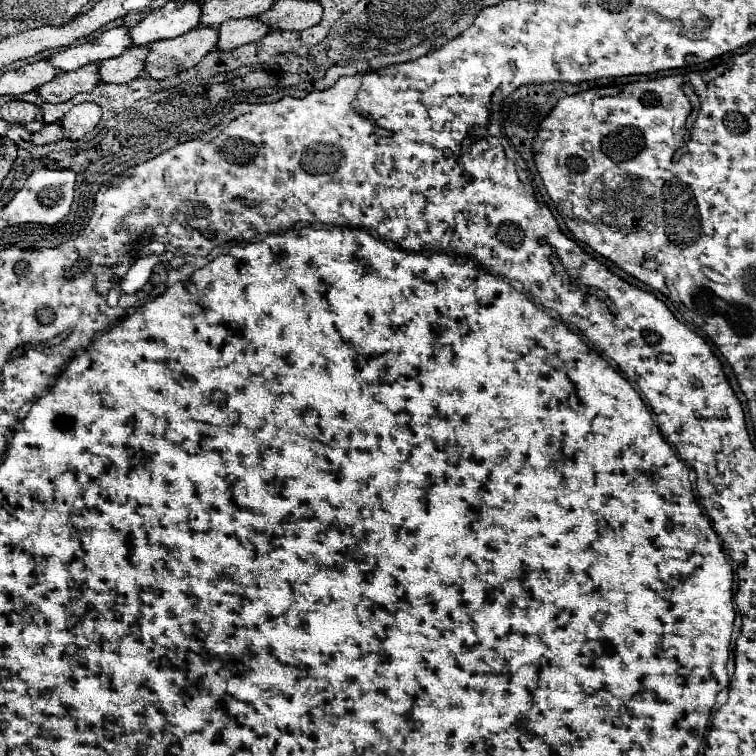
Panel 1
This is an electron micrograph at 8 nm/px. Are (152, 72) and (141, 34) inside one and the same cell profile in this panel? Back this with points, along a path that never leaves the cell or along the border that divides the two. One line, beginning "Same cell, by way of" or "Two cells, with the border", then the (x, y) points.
Two cells, with the border (149, 47), (153, 42), (157, 42), (157, 40), (176, 38), (200, 25)

